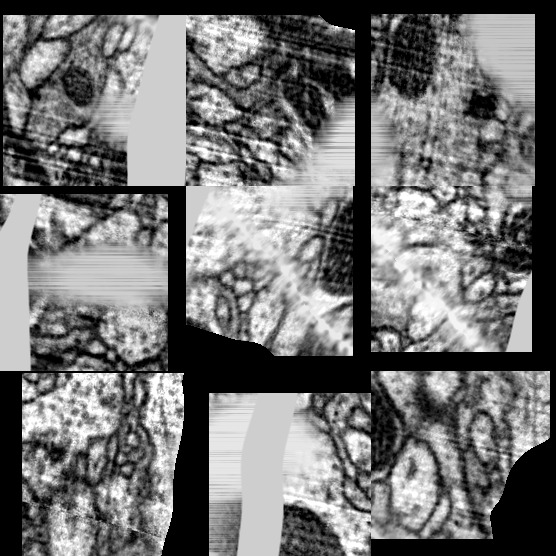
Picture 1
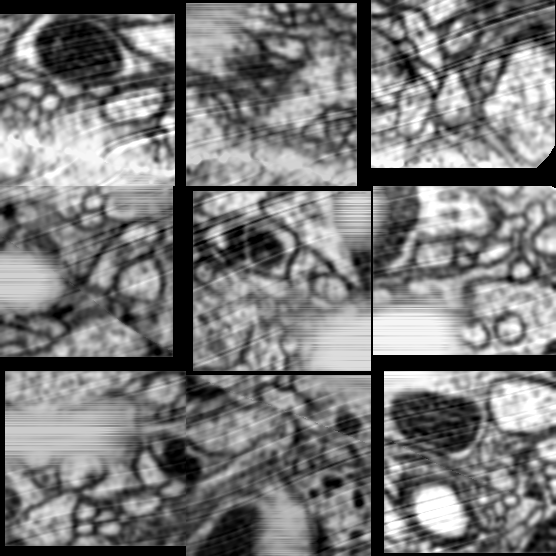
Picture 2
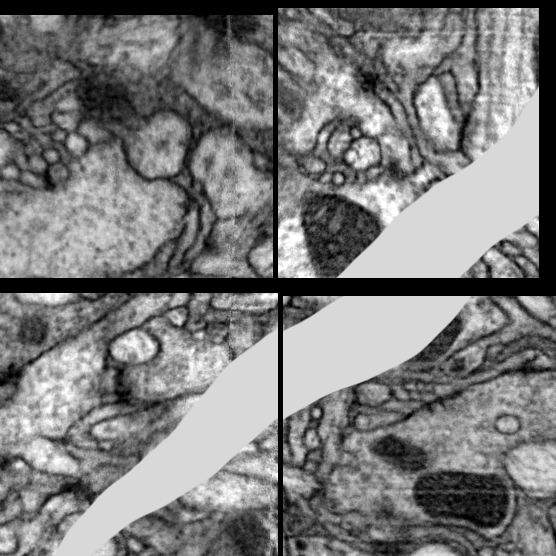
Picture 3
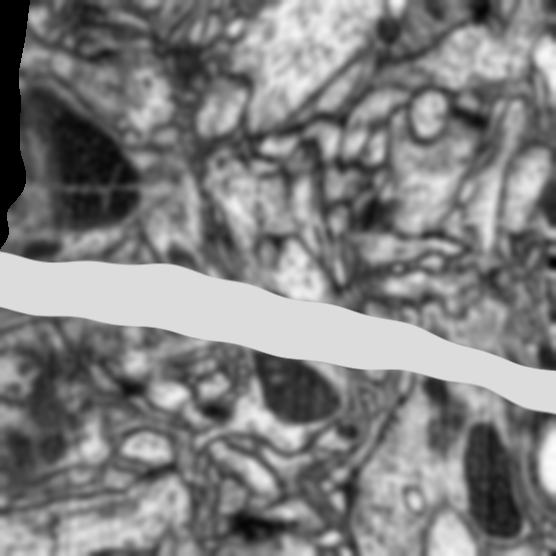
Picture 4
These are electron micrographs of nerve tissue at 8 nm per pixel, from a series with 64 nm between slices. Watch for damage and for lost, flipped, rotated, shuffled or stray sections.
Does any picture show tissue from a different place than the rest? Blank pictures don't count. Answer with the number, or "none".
none

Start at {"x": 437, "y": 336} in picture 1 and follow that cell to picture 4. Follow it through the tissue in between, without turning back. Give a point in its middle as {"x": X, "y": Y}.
{"x": 360, "y": 125}

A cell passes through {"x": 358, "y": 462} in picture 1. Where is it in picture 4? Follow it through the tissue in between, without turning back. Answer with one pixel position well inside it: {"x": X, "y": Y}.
{"x": 262, "y": 484}

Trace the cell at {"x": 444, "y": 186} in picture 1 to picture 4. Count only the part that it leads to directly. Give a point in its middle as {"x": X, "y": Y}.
{"x": 433, "y": 261}

